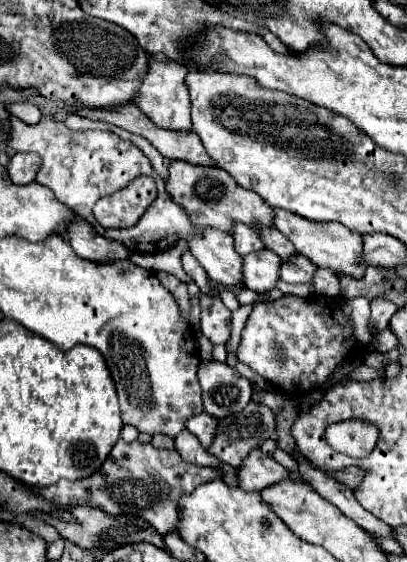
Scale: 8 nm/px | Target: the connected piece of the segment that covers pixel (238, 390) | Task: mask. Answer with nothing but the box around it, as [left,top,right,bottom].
[197,361,253,419]

